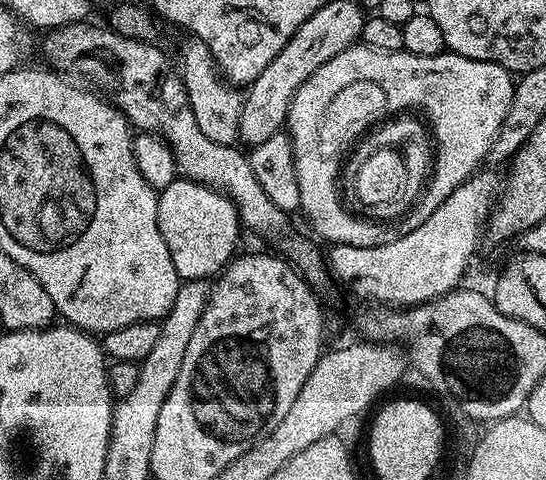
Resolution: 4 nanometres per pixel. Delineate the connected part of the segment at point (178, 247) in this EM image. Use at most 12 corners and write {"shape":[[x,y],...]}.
{"shape":[[185,179],[158,193],[156,223],[182,281],[235,256],[238,209]]}

